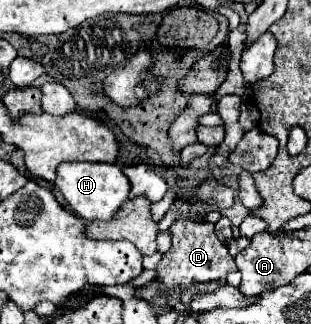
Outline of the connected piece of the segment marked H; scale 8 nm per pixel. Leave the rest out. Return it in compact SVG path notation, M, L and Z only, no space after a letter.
M62 163L58 167L58 177L54 185L66 197L70 209L84 221L110 221L118 215L124 201L130 199L130 183L118 165L106 163Z

